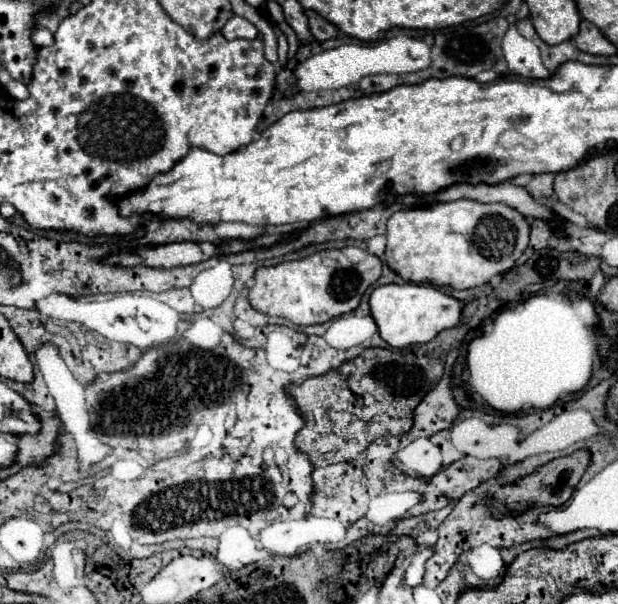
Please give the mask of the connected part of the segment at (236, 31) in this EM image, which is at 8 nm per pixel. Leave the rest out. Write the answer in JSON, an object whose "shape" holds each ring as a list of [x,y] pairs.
{"shape":[[[233,16],[225,28],[221,30],[221,34],[227,38],[227,40],[235,40],[235,38],[245,38],[245,40],[253,40],[257,38],[257,28],[243,16]]]}

